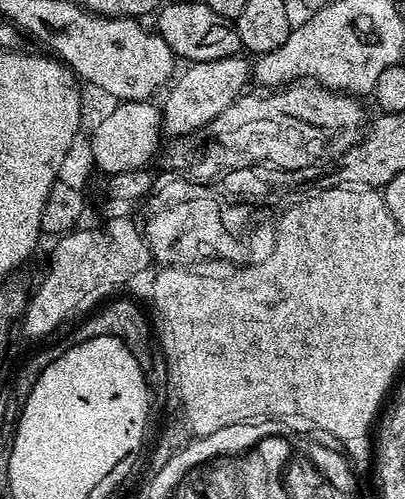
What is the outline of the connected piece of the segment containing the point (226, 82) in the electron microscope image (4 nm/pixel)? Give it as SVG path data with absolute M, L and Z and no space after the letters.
M240 55L226 57L222 61L193 63L185 68L184 72L181 70L175 76L174 82L167 88L168 96L162 102L162 127L172 137L203 131L210 121L214 121L214 117L218 117L218 113L222 113L222 109L240 98L247 88L244 86L248 79L250 83L250 63Z

